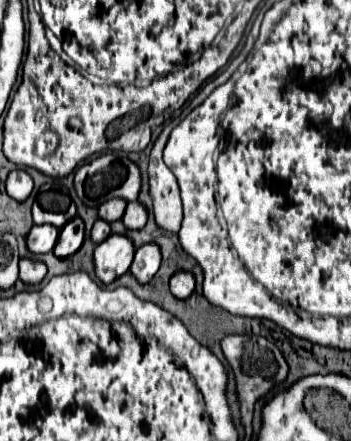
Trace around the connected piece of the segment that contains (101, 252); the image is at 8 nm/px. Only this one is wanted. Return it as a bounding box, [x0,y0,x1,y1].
[94,234,136,284]

